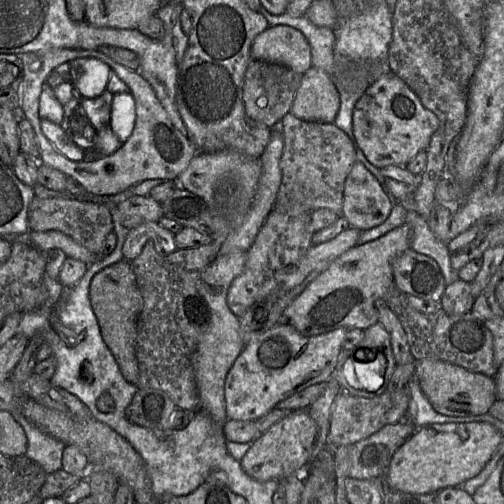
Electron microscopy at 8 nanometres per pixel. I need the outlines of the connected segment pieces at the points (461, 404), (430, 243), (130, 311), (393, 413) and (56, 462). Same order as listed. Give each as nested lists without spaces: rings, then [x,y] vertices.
[[[418,359],[414,361],[414,377],[433,409],[446,416],[477,416],[489,412],[497,400],[494,378],[472,372],[458,365],[437,360]]]
[[[407,211],[405,223],[411,232],[411,248],[435,260],[443,274],[445,285],[459,280],[458,271],[453,269],[450,263],[447,243],[433,234],[426,220],[416,211]]]
[[[121,260],[96,273],[89,285],[89,300],[97,319],[102,339],[112,352],[127,382],[137,385],[139,369],[135,355],[137,320],[143,299],[130,261]]]
[[[406,386],[397,392],[389,393],[385,391],[383,394],[372,398],[353,396],[341,390],[335,397],[332,407],[328,447],[333,450],[339,446],[350,446],[369,437],[385,425],[404,421],[409,400],[410,397]]]
[[[13,413],[27,438],[25,456],[37,462],[49,474],[62,467],[62,455],[66,445],[59,439],[43,432],[27,420],[22,413]]]

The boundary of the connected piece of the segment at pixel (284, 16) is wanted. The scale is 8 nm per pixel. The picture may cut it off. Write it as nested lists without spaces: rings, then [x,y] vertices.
[[[263,7],[258,11],[266,19],[270,26],[288,25],[301,31],[306,37],[310,48],[312,65],[328,73],[331,78],[337,72],[348,72],[357,80],[368,80],[368,69],[364,66],[348,62],[335,52],[334,28],[327,28],[314,24],[304,16],[293,16],[287,12],[271,14]]]

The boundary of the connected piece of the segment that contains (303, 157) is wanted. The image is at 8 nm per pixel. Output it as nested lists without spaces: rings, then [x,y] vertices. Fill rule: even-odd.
[[[290,111],[281,120],[281,131],[284,148],[278,196],[247,252],[242,273],[228,290],[227,303],[237,317],[270,296],[313,245],[313,234],[308,229],[309,216],[313,211],[327,208],[341,216],[345,180],[356,161],[354,142],[333,122],[303,120]]]

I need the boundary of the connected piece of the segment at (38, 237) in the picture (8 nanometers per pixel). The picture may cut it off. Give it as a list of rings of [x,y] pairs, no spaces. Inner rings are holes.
[[[29,231],[29,235],[30,243],[41,252],[59,249],[64,252],[67,257],[80,260],[87,265],[100,259],[97,254],[90,252],[87,248],[60,231]]]

